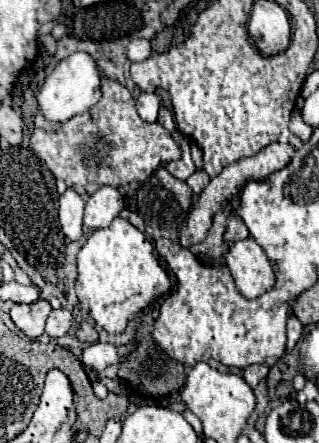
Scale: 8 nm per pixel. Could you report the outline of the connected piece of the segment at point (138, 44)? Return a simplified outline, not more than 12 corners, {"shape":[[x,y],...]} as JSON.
{"shape":[[133,40],[127,46],[131,62],[143,62],[151,54],[149,40]]}

